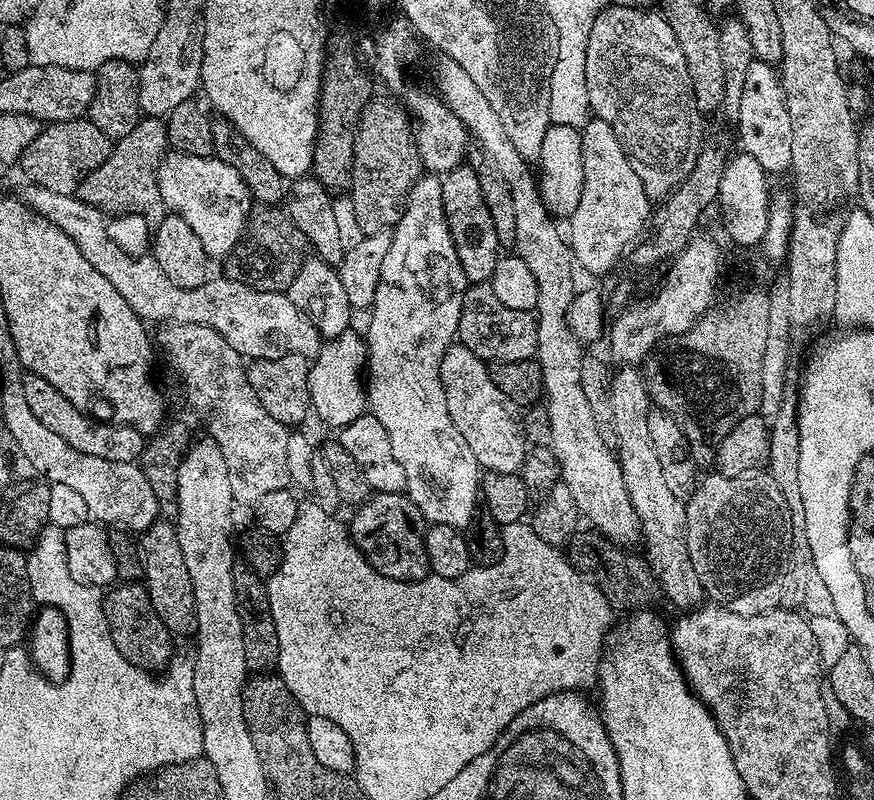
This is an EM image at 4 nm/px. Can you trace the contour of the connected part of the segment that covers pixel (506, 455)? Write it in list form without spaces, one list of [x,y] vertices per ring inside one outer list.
[[[456,342],[448,348],[442,358],[439,380],[442,382],[446,394],[446,406],[450,418],[453,419],[454,426],[461,431],[462,438],[469,443],[481,469],[498,473],[517,473],[528,458],[526,457],[526,436],[520,420],[522,414],[516,403],[507,398],[506,394],[499,390],[497,384],[493,382],[489,365],[464,344]]]

